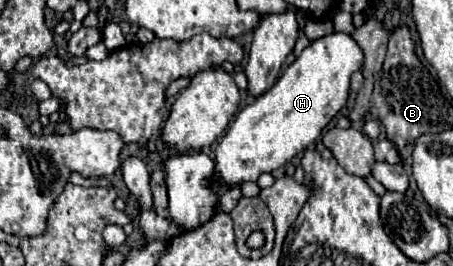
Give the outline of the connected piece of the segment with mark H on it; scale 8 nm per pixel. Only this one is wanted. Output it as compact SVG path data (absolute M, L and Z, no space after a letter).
M334 32L312 40L284 70L276 84L234 118L216 148L216 182L242 186L246 180L258 180L262 172L272 172L284 166L308 148L346 104L350 76L362 68L362 62L364 52L352 34Z

